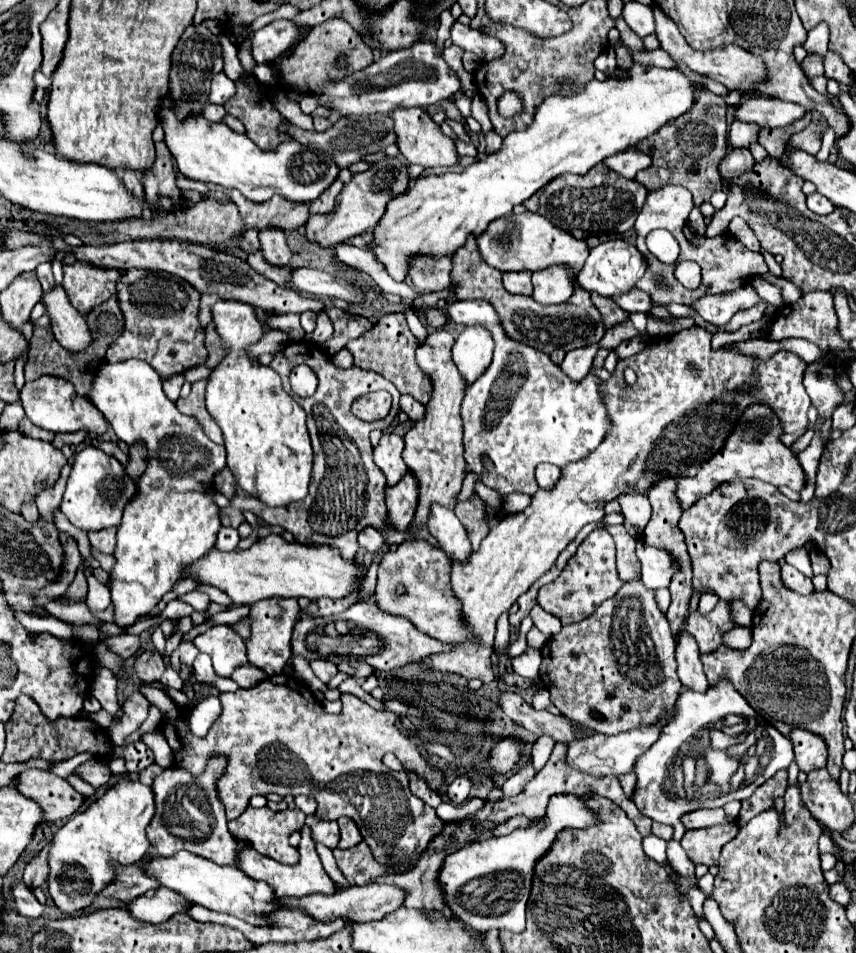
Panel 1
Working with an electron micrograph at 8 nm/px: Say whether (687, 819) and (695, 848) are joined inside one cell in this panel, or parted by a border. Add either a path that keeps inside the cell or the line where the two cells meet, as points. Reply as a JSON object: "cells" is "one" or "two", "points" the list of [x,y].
{"cells":"two","points":[[686,829],[702,829],[705,827],[712,827],[718,824],[735,823]]}

